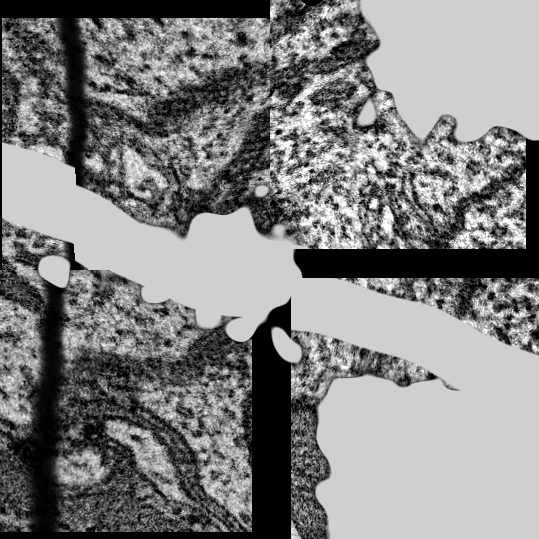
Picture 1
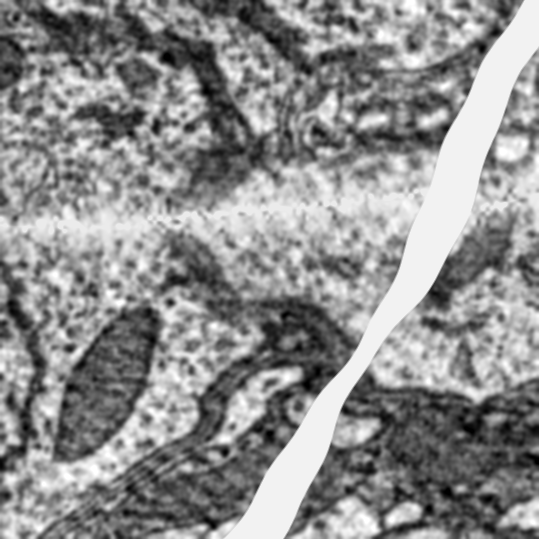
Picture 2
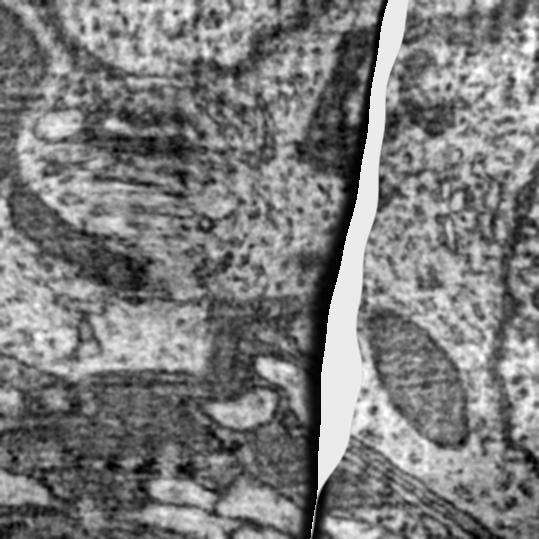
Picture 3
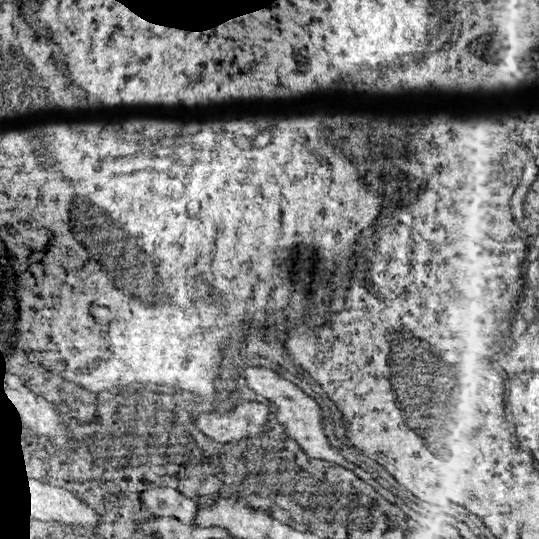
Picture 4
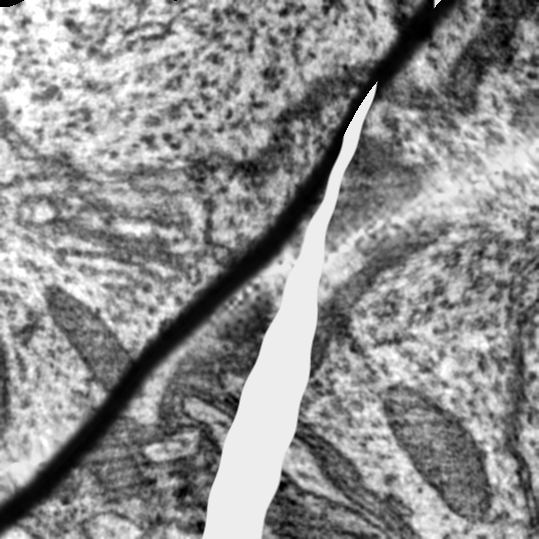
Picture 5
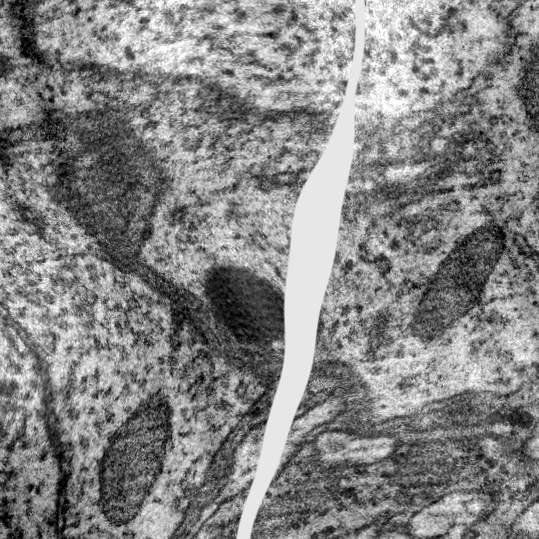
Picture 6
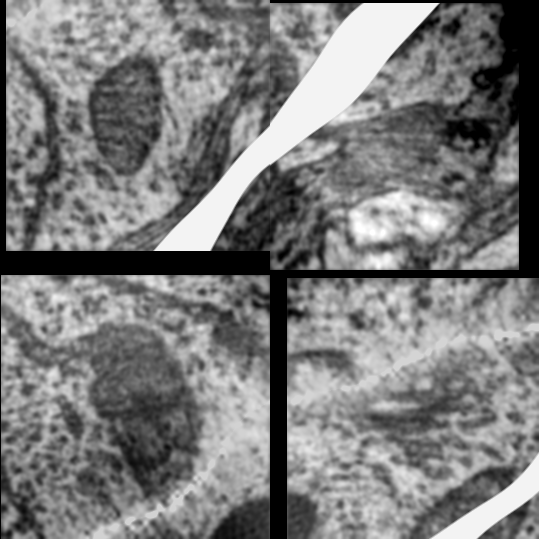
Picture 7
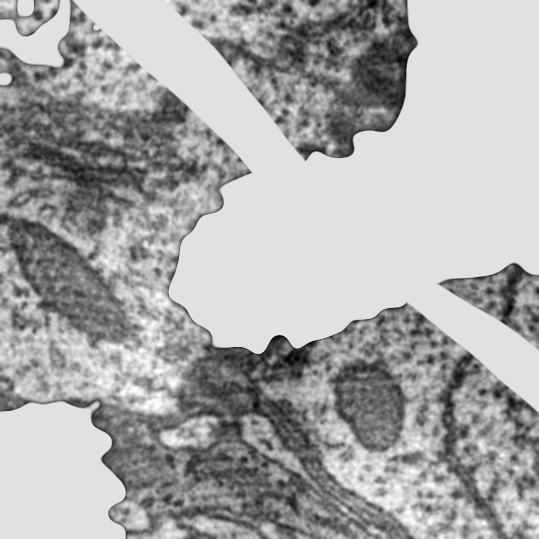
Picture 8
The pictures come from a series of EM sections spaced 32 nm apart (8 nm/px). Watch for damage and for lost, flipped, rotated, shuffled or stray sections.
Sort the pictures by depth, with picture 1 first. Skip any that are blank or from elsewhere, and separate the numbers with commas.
1, 2, 3, 4, 5, 6, 7, 8

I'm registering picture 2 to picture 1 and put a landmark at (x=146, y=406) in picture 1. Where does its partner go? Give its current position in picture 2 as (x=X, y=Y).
(x=266, y=344)

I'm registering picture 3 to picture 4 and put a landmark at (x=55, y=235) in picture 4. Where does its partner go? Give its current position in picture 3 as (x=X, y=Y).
(x=0, y=229)

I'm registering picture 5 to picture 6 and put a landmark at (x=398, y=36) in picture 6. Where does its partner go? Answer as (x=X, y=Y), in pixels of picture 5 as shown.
(x=104, y=97)

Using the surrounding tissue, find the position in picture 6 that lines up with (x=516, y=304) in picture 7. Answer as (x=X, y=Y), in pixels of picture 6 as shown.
(x=526, y=76)

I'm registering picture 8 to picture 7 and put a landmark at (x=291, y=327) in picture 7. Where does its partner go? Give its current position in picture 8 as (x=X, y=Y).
(x=248, y=24)

